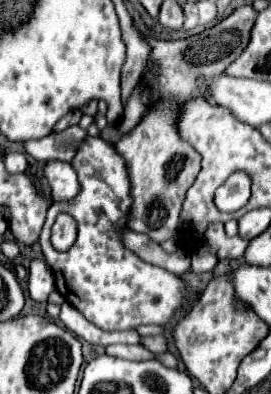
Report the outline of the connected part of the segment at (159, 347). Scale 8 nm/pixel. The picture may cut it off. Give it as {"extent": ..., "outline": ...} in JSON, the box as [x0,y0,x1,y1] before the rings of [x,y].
{"extent":[139,336,167,352],"outline":[[[143,336],[139,344],[151,352],[167,352],[167,342],[163,336]]]}

